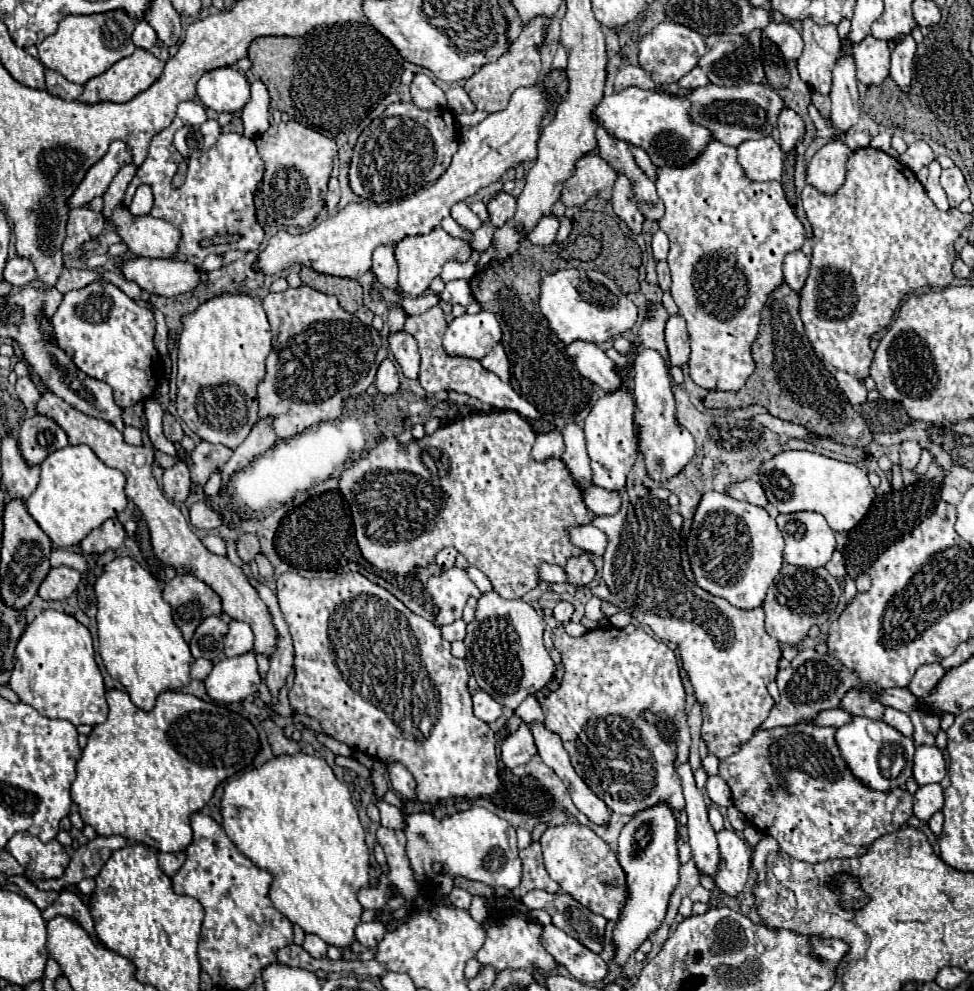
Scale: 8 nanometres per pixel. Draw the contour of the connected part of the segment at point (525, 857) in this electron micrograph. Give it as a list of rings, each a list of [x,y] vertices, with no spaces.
[[[531,843],[527,849],[521,849],[519,857],[523,861],[523,881],[519,885],[519,895],[525,895],[531,889],[543,889],[549,893],[559,891],[559,885],[545,871],[539,843]]]

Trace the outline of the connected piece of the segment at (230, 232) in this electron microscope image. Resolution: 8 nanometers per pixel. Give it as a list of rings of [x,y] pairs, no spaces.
[[[199,101],[181,103],[175,115],[175,121],[151,139],[147,159],[137,169],[123,199],[123,205],[129,207],[135,189],[141,183],[151,185],[155,195],[155,205],[151,209],[151,215],[165,219],[177,229],[181,229],[183,239],[181,239],[177,259],[189,261],[197,267],[201,267],[203,259],[209,253],[227,253],[233,249],[255,251],[259,249],[263,241],[263,229],[257,223],[253,197],[265,167],[251,139],[239,133],[223,133],[219,137],[219,143],[215,143],[203,157],[187,161],[185,185],[181,185],[179,189],[171,187],[175,169],[181,163],[181,155],[173,147],[173,133],[183,125],[197,125],[197,123],[203,123],[205,119],[207,119],[205,107]]]

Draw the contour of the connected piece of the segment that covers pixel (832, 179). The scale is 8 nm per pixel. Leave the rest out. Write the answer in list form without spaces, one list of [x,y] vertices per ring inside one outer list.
[[[839,139],[821,147],[807,169],[807,183],[821,189],[821,193],[835,193],[845,181],[845,157],[853,153]]]

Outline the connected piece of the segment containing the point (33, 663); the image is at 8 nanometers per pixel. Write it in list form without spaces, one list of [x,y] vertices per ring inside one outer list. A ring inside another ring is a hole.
[[[41,611],[31,623],[27,623],[13,655],[13,669],[7,683],[9,689],[17,693],[23,703],[33,705],[43,717],[49,719],[67,719],[73,725],[97,725],[107,719],[107,701],[105,701],[105,685],[101,671],[95,663],[93,639],[85,625],[81,625],[73,615],[61,611]]]

